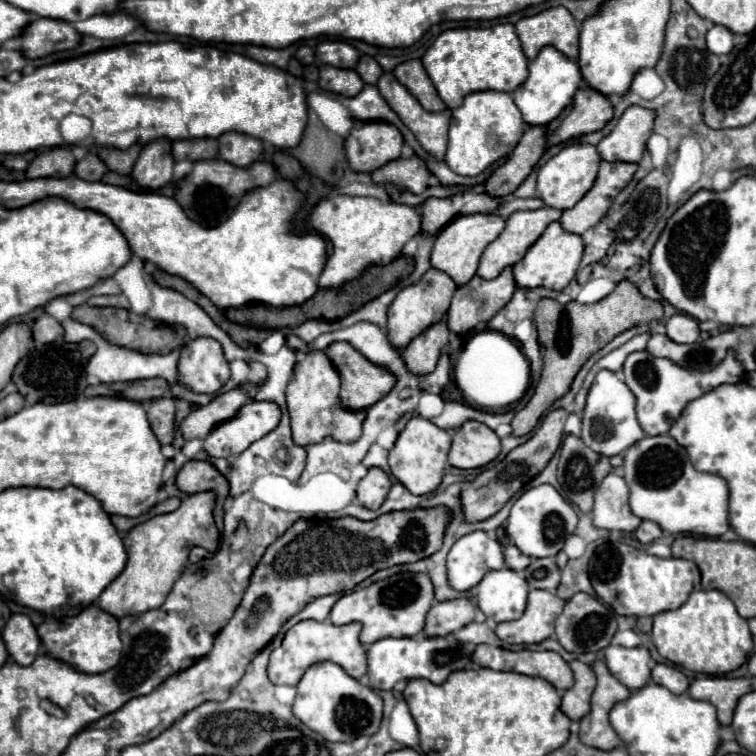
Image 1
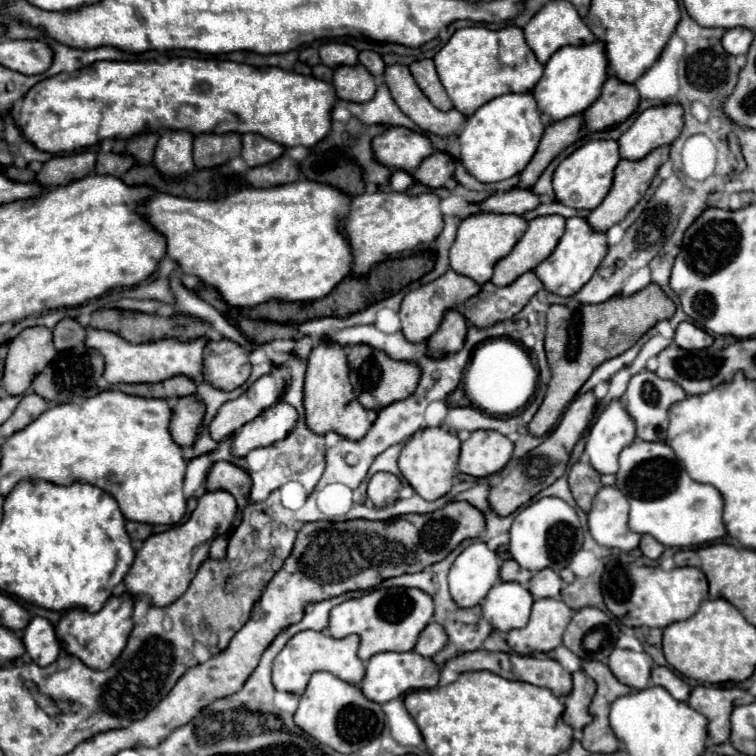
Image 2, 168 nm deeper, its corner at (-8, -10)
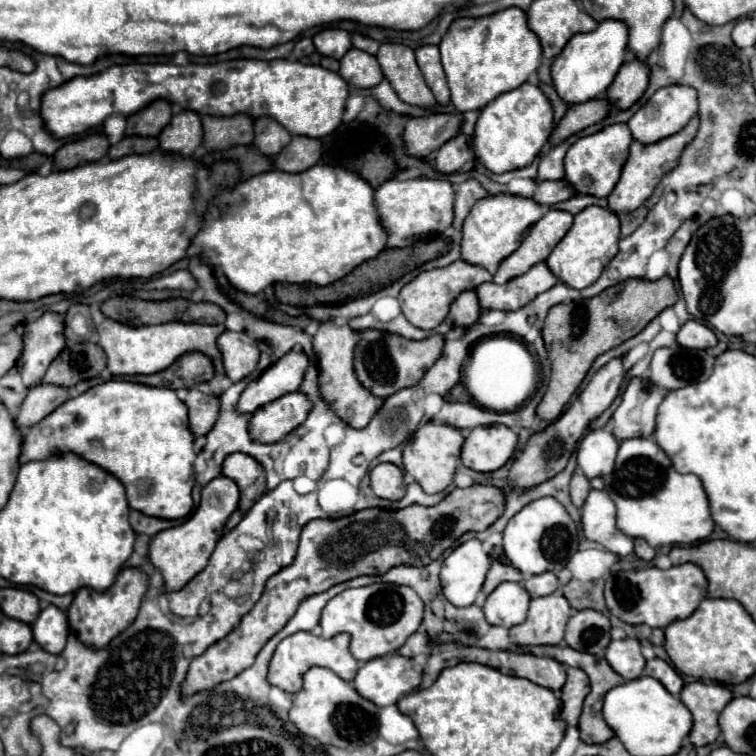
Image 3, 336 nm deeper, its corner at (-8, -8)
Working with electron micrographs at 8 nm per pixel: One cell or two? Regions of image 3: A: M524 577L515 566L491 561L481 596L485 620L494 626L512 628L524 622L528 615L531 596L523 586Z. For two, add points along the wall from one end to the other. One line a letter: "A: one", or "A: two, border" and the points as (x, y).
A: two, border (521, 582), (504, 580), (483, 598)

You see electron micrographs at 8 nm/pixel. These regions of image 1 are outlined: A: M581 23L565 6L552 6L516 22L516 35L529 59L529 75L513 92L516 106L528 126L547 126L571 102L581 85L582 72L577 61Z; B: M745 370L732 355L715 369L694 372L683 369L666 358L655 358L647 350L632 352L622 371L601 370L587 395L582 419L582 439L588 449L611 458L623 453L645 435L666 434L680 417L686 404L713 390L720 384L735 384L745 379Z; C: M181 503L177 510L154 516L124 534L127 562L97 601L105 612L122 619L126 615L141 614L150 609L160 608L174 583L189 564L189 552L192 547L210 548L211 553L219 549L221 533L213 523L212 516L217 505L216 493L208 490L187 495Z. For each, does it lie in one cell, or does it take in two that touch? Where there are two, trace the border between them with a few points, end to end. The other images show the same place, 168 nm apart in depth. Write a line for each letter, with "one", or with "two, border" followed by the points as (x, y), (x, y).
A: two, border (576, 59), (550, 44), (546, 45), (529, 61)
B: two, border (622, 371), (623, 381), (635, 399), (634, 406), (637, 421), (645, 434)
C: one

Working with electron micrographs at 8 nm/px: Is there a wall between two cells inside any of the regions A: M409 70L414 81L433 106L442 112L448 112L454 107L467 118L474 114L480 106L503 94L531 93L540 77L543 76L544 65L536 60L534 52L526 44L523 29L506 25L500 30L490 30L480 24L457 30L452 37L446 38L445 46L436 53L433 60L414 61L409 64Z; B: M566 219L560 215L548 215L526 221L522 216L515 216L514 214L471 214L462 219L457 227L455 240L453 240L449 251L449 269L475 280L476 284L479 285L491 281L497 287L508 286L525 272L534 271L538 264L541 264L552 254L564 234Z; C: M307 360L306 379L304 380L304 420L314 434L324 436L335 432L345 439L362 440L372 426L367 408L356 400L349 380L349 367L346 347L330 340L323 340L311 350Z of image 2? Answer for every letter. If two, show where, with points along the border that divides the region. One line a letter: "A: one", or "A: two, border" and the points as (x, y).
A: two, border (433, 60), (437, 78), (453, 106)
B: two, border (527, 221), (525, 229), (511, 249), (493, 266), (491, 280)
C: one

